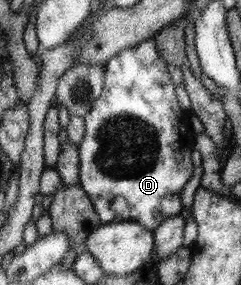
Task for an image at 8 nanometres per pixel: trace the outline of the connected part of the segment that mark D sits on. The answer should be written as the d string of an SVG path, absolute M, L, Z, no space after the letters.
M154 38L141 41L113 56L104 66L104 86L92 110L84 116L85 137L77 145L79 182L88 193L103 223L138 222L155 231L165 219L181 212L181 190L193 174L191 148L196 134L189 127L188 112L179 108L175 83L161 58Z

